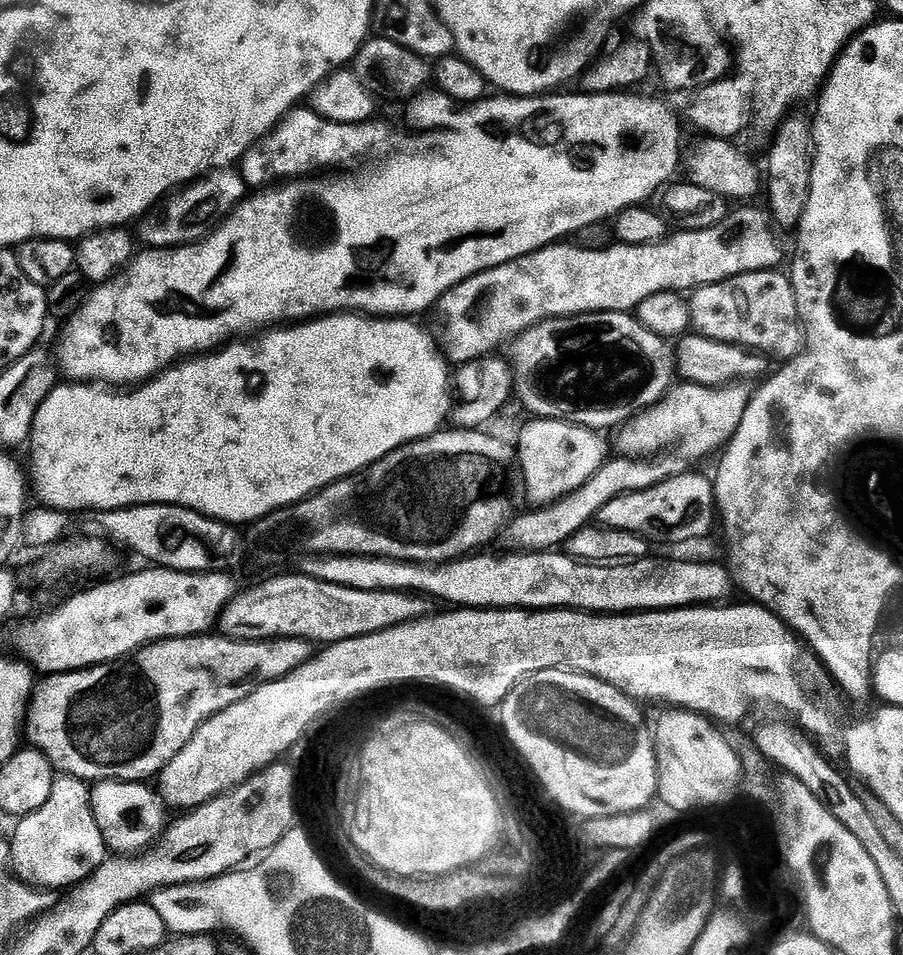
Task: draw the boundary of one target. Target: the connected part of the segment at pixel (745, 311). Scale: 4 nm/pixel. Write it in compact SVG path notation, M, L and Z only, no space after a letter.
M748 272L722 282L700 285L691 293L691 327L707 340L759 350L772 358L798 355L804 340L804 332L800 329L802 319L792 281L781 272Z

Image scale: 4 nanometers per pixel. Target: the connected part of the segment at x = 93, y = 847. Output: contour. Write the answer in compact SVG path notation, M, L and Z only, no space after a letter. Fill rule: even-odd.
M57 775L52 782L50 798L46 798L46 806L34 810L30 815L23 817L16 828L14 838L11 837L12 862L15 871L25 884L35 886L40 890L57 890L56 888L71 889L79 886L104 865L109 859L110 849L104 841L102 830L92 812L92 793L85 781L77 776Z

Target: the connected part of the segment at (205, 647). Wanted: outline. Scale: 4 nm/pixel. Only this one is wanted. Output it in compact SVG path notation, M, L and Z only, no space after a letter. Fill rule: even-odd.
M205 634L203 636L183 636L177 640L158 640L149 645L152 651L152 674L158 674L162 670L162 696L164 700L164 732L160 732L160 744L152 748L152 756L144 756L140 760L140 782L151 781L151 776L159 777L175 756L191 743L196 733L209 722L215 721L228 708L247 699L254 694L263 684L280 680L290 675L314 656L314 648L307 640L237 640L227 638L223 640L217 634Z

